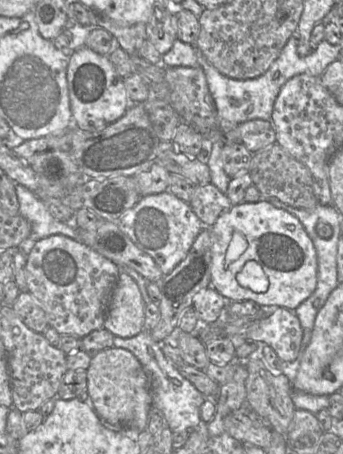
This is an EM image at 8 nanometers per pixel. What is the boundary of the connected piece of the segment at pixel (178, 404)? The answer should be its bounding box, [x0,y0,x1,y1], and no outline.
[113,330,205,431]

